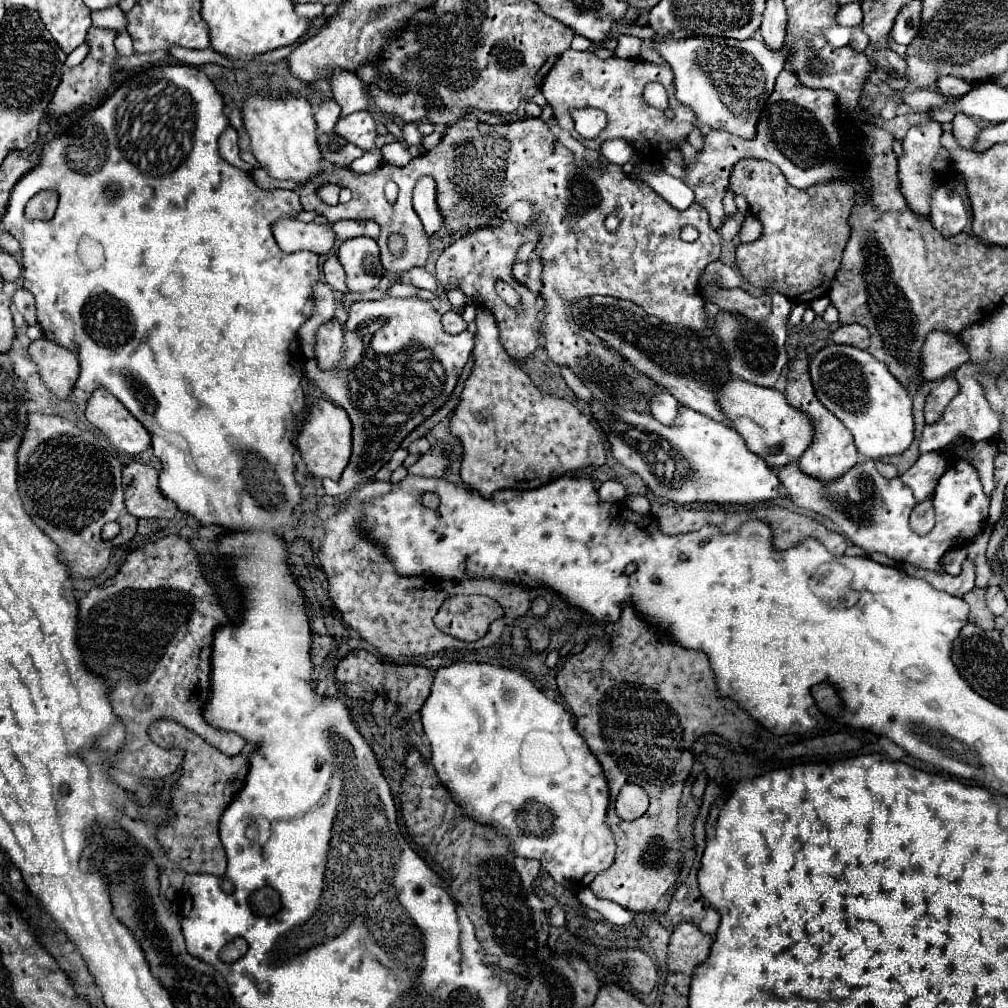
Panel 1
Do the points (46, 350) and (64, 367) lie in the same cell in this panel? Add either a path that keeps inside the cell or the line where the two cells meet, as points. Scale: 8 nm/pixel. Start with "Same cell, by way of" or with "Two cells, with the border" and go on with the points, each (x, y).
Same cell, by way of (51, 361)

